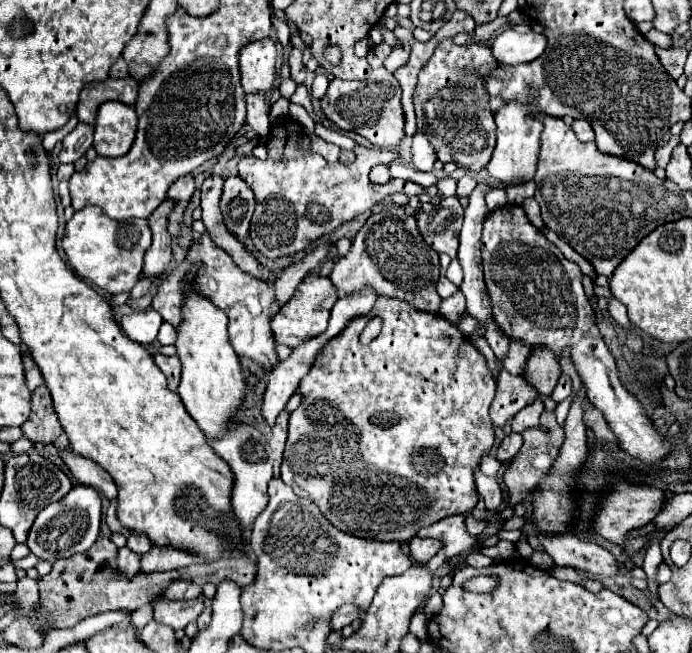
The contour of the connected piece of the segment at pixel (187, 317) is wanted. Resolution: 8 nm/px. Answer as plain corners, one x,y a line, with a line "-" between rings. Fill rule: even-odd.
187,280
187,298
183,306
183,322
177,328
177,356
183,364
181,384
177,394
181,396
187,412
199,424
209,440
219,440
237,422
237,414
245,402
245,376
241,372
239,356
227,338
227,316
217,310
205,298
199,298
191,290

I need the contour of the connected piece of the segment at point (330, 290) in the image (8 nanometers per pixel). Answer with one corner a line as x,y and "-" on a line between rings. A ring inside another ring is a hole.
319,272
307,274
307,278
303,278
303,282
299,284
299,290
293,294
293,298
271,320
275,340
281,344
287,344
289,348
295,348
303,340
311,340
315,334
325,332
327,320
331,314
331,306
335,304
335,300
337,300
337,290
329,282
327,276
321,276

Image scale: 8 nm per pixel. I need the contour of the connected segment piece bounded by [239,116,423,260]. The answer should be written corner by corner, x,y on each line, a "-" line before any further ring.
289,116
273,122
271,138
267,142
267,160
241,158
239,176
245,178
249,188
255,194
257,208
251,218
251,240
255,248
267,258
293,256
307,250
315,240
325,234
335,232
343,222
357,218
359,214
371,210
385,196
393,192
402,192
409,196
418,196
423,187
402,179
392,179
387,184
375,185
369,180
369,170
379,163
388,165
399,158
397,149
371,150
361,144
355,146
355,162
329,164
317,154
307,152
307,140
301,136
299,124

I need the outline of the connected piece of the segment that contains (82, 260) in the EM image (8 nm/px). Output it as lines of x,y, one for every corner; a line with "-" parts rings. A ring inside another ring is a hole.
87,206
67,220
61,246
71,268
81,278
109,294
121,294
129,292
139,280
145,250
151,246
151,228
147,220
113,220
99,206

